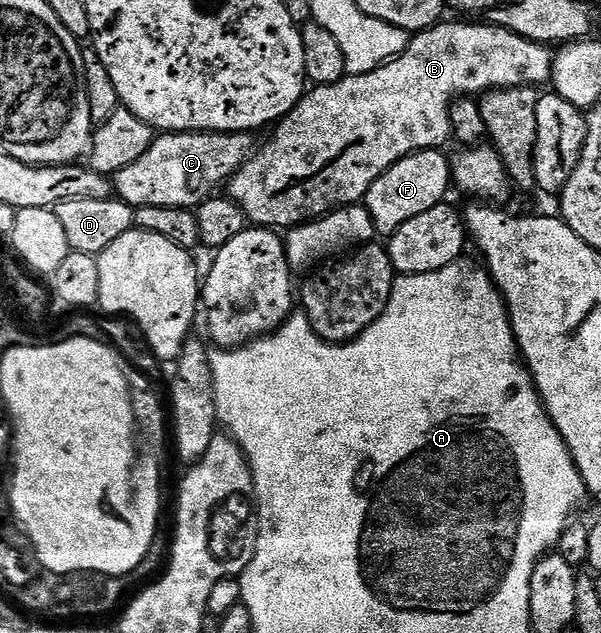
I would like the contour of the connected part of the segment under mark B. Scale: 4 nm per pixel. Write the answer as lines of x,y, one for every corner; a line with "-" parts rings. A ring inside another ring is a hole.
441,21
434,27
428,27
426,30
413,34
408,41
408,47
394,59
389,59
381,67
375,67
370,73
361,75
345,74
343,79
337,83
322,83
313,86
303,97
293,111
289,111
283,119
275,124
276,132
272,135
272,140
268,144
261,146
259,150
253,153
234,173
232,178
226,184
227,198
233,199
237,205
244,211
245,220
249,224
255,225
260,229
291,229
300,226
302,223
311,223
314,219
321,219
324,215
332,211
338,211
342,207
350,207
359,204
363,200
365,193
386,173
386,169
393,167
402,157
412,155
415,151
430,151
443,148
444,142
452,139
452,122
450,121
450,112
452,105
461,97
480,97
489,91
494,91
502,87
534,87
539,88
540,83
547,84
552,78
552,61
554,51
551,46
535,43
526,37
518,37
513,31
506,30
505,27
495,25
485,25
480,21
464,21
468,23
447,23

